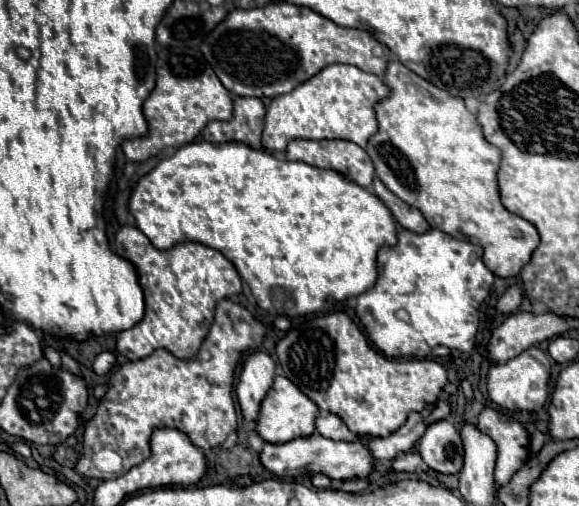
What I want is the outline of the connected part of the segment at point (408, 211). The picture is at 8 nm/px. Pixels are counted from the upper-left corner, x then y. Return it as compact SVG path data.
M379 178L373 180L373 192L389 206L389 210L391 210L393 216L395 216L395 220L397 220L405 230L411 230L411 232L415 232L415 234L423 234L423 232L427 232L427 230L431 228L431 226L427 224L427 220L423 218L423 214L421 214L417 208L409 206L407 202L403 202L401 198L397 198L393 192L389 192Z

